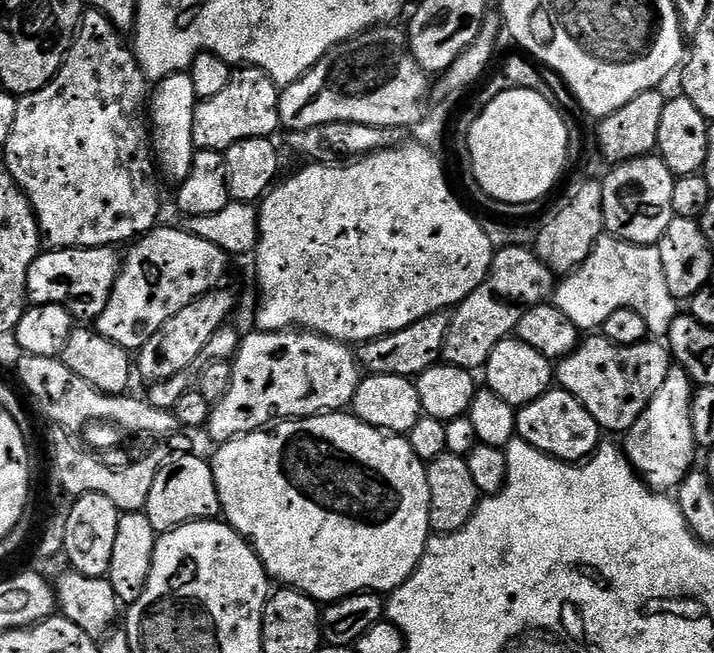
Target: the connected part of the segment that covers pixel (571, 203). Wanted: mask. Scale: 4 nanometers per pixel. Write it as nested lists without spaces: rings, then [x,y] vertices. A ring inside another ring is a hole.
[[[580,180],[572,184],[561,198],[561,208],[540,224],[540,233],[534,245],[534,251],[541,262],[551,272],[567,274],[573,272],[594,250],[600,237],[605,235],[604,215],[602,214],[603,183],[597,180]]]

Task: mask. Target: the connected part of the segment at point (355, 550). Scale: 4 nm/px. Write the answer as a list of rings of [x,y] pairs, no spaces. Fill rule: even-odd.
[[[341,410],[285,420],[277,423],[271,430],[247,432],[244,436],[223,441],[217,448],[220,449],[217,450],[216,457],[211,457],[210,463],[223,519],[252,545],[256,557],[263,562],[273,581],[281,580],[281,585],[295,588],[297,592],[305,592],[317,602],[340,600],[343,596],[353,596],[356,592],[391,594],[395,588],[402,586],[411,578],[420,564],[420,559],[424,557],[430,539],[428,469],[425,461],[420,460],[418,454],[414,454],[410,442],[403,435],[384,432],[380,428],[363,424],[358,417]]]

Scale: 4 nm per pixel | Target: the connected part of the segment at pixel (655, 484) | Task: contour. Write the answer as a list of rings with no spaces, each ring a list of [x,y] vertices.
[[[679,366],[669,367],[666,382],[662,382],[662,386],[658,390],[658,394],[654,394],[654,398],[650,398],[650,402],[646,406],[646,410],[638,418],[638,422],[634,422],[634,426],[628,429],[623,437],[622,451],[632,465],[636,475],[652,489],[653,492],[671,493],[679,488],[682,481],[688,477],[689,472],[693,471],[696,460],[696,452],[698,453],[698,445],[694,438],[694,426],[692,425],[692,394],[694,391],[694,381],[689,376],[688,371]]]

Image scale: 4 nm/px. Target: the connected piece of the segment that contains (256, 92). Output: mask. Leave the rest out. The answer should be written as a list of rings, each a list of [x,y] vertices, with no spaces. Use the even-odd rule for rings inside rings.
[[[240,66],[235,69],[230,78],[230,82],[219,92],[215,98],[206,98],[205,100],[197,103],[196,109],[194,110],[194,126],[192,127],[192,137],[196,143],[196,148],[202,152],[225,152],[230,150],[230,146],[234,146],[234,142],[242,142],[243,140],[249,140],[250,138],[262,138],[263,136],[272,138],[277,134],[276,131],[281,131],[282,125],[280,123],[280,94],[282,88],[281,85],[276,84],[271,78],[270,74],[266,74],[266,70],[261,68],[253,68],[251,66]]]

